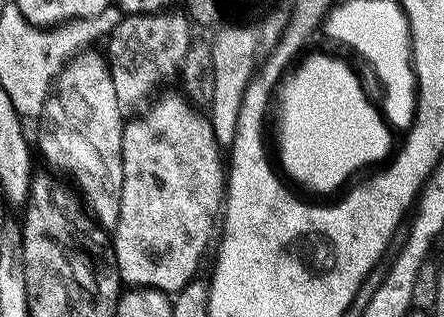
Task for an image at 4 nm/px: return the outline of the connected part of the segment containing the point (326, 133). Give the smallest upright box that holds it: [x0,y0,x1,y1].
[277,54,393,190]

